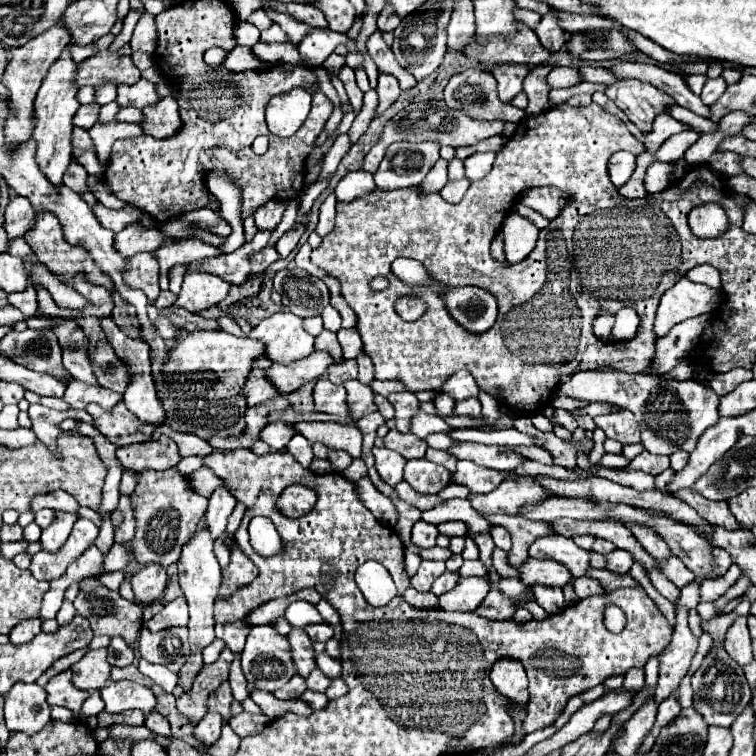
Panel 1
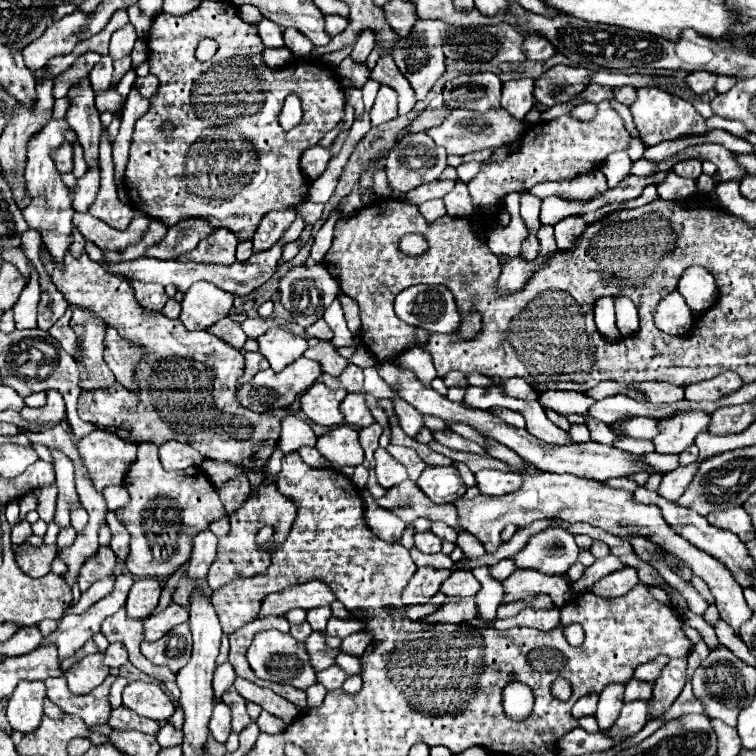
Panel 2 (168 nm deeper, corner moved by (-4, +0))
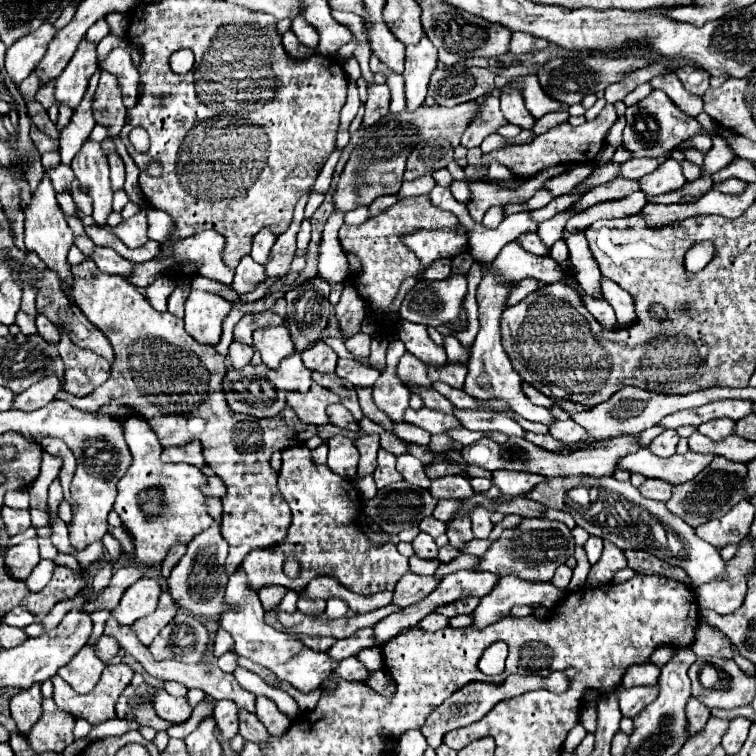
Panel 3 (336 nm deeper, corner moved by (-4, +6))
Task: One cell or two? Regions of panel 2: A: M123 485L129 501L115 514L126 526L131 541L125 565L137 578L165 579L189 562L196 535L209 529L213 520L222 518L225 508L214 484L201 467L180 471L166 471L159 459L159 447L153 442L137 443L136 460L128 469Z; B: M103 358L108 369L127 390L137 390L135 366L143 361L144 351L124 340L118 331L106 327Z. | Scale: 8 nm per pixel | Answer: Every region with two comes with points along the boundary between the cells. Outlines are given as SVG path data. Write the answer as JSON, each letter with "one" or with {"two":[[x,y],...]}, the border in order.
{"A":"one","B":"one"}

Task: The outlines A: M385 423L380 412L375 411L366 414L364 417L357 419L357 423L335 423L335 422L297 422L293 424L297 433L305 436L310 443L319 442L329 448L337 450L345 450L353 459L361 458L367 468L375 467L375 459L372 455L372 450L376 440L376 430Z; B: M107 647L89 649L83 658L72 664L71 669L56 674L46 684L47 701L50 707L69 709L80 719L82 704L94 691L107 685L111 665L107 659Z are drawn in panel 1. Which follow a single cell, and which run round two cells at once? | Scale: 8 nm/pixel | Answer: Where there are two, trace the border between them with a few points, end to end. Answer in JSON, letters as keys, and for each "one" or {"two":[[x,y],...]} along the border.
{"A":{"two":[[355,424],[362,434],[361,457]]},"B":{"two":[[71,668],[71,681],[77,687],[89,693]]}}

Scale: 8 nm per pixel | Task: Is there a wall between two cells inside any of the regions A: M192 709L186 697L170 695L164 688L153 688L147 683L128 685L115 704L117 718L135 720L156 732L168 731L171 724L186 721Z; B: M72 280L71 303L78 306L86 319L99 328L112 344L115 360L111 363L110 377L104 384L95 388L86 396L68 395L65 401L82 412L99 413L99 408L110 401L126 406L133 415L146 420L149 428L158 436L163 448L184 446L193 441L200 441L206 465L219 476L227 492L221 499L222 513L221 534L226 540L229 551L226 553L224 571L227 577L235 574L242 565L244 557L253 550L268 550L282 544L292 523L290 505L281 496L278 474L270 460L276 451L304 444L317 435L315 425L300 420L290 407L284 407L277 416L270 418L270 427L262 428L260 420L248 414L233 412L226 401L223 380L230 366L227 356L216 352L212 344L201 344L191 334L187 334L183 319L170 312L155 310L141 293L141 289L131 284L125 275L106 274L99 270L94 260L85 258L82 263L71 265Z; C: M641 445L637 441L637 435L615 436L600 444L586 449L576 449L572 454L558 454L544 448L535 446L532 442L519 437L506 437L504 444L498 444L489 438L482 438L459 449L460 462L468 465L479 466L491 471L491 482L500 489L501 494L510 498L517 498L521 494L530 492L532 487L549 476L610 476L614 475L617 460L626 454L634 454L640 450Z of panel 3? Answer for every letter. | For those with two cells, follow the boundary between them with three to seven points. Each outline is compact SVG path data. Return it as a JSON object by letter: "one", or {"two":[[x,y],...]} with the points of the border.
{"A":{"two":[[154,688],[149,694],[152,707],[158,715],[171,723]]},"B":"one","C":{"two":[[491,471],[496,469],[530,471],[542,477]]}}

